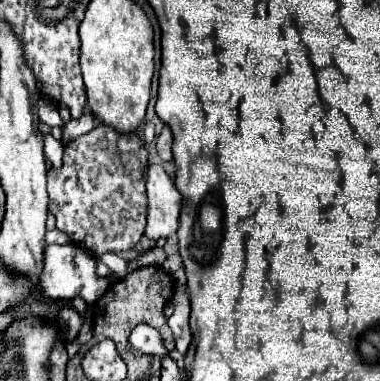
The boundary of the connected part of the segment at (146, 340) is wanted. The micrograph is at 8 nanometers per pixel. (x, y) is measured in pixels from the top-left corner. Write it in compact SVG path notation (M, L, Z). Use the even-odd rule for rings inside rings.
M137 325L135 331L129 335L129 343L145 355L171 357L171 353L163 347L163 339L161 339L159 331L151 325Z

